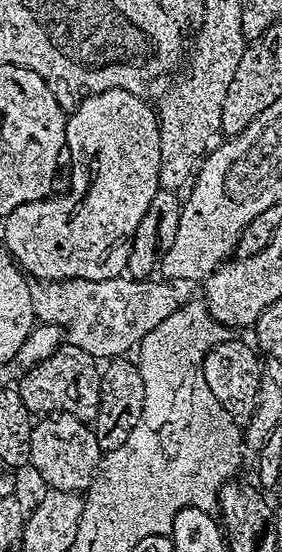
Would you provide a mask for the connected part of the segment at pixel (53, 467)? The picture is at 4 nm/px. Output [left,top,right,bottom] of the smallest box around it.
[28,412,103,493]

